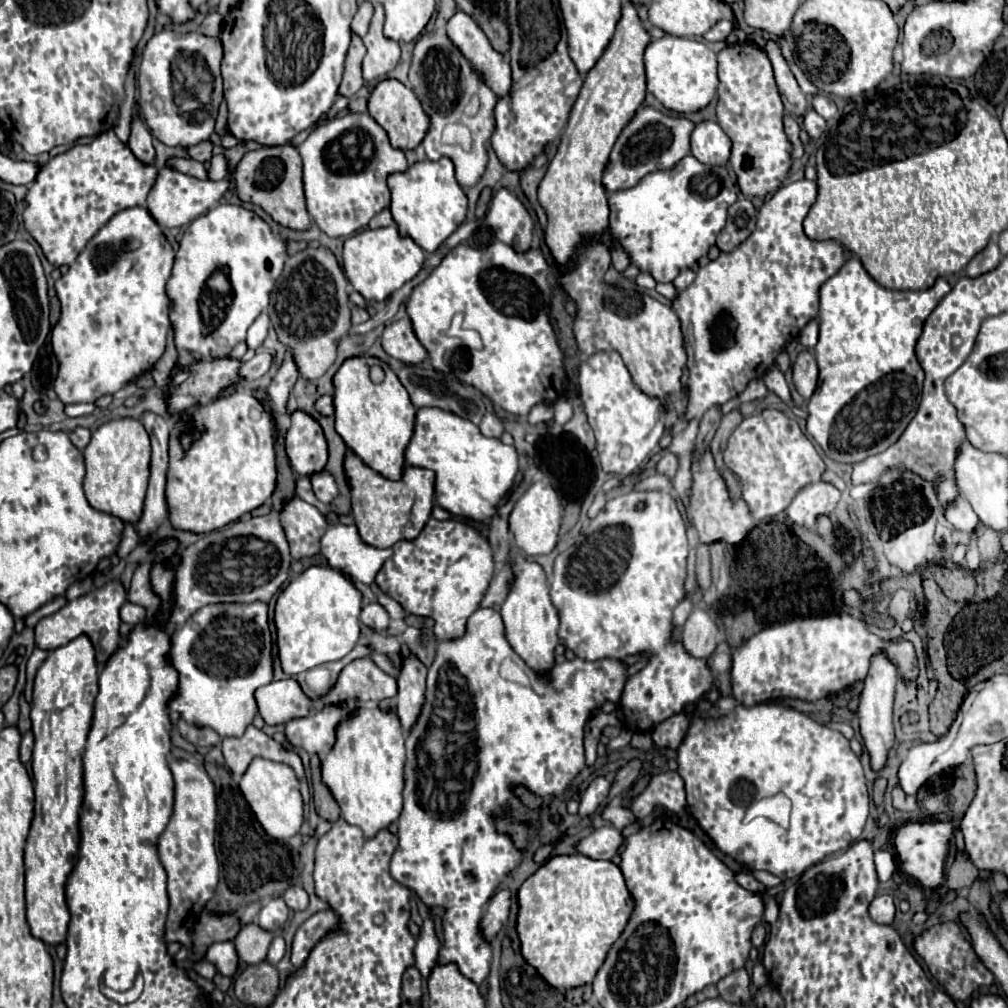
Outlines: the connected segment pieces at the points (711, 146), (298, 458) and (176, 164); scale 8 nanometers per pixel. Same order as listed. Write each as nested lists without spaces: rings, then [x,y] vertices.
[[[703,121],[691,135],[691,155],[705,165],[725,165],[731,155],[731,139],[719,123]]]
[[[295,411],[291,415],[291,427],[287,431],[287,455],[289,455],[291,467],[299,475],[311,477],[311,473],[319,473],[319,469],[325,469],[325,463],[327,463],[327,441],[325,441],[323,429],[313,417],[309,417],[303,411]]]
[[[171,157],[165,167],[169,169],[175,169],[179,173],[185,173],[185,175],[191,175],[191,177],[197,177],[197,179],[207,179],[207,171],[203,167],[203,163],[195,161],[195,159],[179,159],[179,157]]]

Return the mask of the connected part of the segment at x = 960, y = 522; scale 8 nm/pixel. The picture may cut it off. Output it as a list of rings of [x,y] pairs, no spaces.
[[[957,497],[955,501],[951,501],[951,505],[945,507],[943,517],[945,517],[949,523],[953,523],[953,527],[963,529],[963,531],[967,531],[967,533],[971,533],[973,527],[977,525],[977,521],[979,521],[977,513],[971,509],[969,501],[963,499],[963,497]]]

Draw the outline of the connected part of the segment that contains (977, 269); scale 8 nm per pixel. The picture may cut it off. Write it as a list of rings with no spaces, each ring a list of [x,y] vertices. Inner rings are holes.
[[[989,241],[989,245],[979,251],[969,263],[967,263],[967,275],[969,277],[979,277],[991,269],[995,269],[1001,261],[1001,253],[999,253],[999,247],[995,241]]]

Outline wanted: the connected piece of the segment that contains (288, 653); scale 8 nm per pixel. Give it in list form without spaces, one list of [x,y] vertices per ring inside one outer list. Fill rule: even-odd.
[[[309,567],[293,579],[279,595],[273,623],[277,627],[277,651],[287,675],[345,657],[361,637],[361,593],[339,571],[331,567]]]

